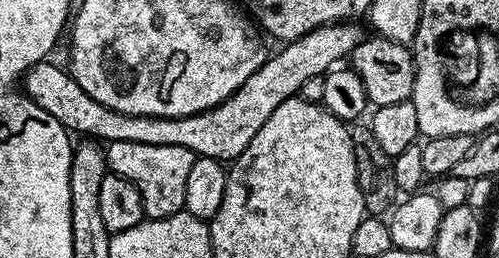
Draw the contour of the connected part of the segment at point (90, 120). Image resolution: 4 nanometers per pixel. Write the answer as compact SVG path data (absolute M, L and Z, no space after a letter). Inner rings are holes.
M353 20L329 22L326 26L320 26L307 32L302 38L296 38L293 42L282 45L280 47L282 50L274 58L273 55L266 57L263 65L251 76L247 76L247 80L243 80L243 84L230 98L223 100L215 108L182 118L135 116L134 114L115 112L111 108L99 104L99 100L91 100L91 96L87 96L87 92L83 92L83 88L79 88L79 84L68 69L64 65L56 66L53 60L37 62L30 68L23 79L23 90L29 95L32 102L39 104L39 108L43 108L43 112L51 112L51 116L55 116L55 120L59 120L59 124L63 124L66 130L74 135L85 134L81 136L89 140L100 140L105 144L130 142L131 144L178 146L179 148L187 148L198 158L213 158L219 163L229 164L244 152L247 144L251 144L251 140L255 140L255 132L259 132L259 128L263 128L263 124L267 124L267 116L271 116L271 112L275 112L275 108L279 108L279 104L283 104L283 100L294 97L303 88L303 84L307 84L313 77L324 75L338 64L344 63L341 62L344 58L346 61L352 55L353 49L363 40L363 33L361 34L357 25L358 23Z

